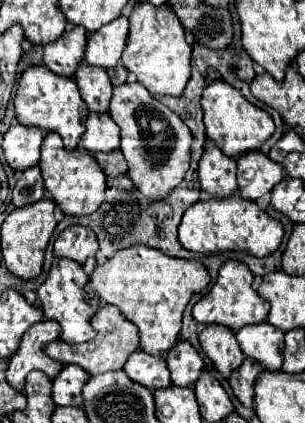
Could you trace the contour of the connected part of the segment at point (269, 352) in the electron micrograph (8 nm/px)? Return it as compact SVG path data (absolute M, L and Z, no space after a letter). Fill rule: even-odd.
M268 321L244 325L238 329L236 339L244 355L256 359L264 369L282 367L282 349L284 349L284 331L270 325Z

